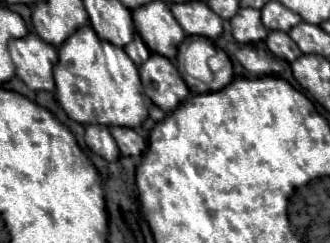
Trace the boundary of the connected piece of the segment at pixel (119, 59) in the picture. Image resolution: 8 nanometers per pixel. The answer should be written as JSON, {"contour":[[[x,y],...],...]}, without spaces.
{"contour":[[[91,25],[77,29],[59,47],[59,61],[53,69],[53,77],[59,105],[77,123],[137,129],[148,117],[149,100],[143,93],[137,65],[129,59],[123,47],[99,39]]]}

